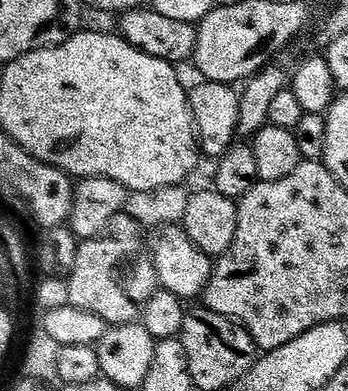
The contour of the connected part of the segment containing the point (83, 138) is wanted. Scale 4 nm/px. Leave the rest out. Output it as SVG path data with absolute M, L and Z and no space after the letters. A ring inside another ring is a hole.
M81 30L66 42L58 44L57 47L60 52L56 52L56 84L40 84L40 161L43 164L61 168L63 172L68 173L73 178L98 176L114 179L124 185L129 193L162 190L166 186L184 184L187 181L187 176L189 179L195 173L198 167L198 161L196 161L198 149L196 144L188 144L188 140L196 140L196 133L192 131L192 115L188 109L185 89L175 88L168 81L167 72L170 70L168 62L151 57L150 54L130 46L124 41L124 37L119 34L107 36L104 32ZM149 95L154 100L173 100L176 103L176 108L164 109L162 116L150 116L145 102L142 101Z

